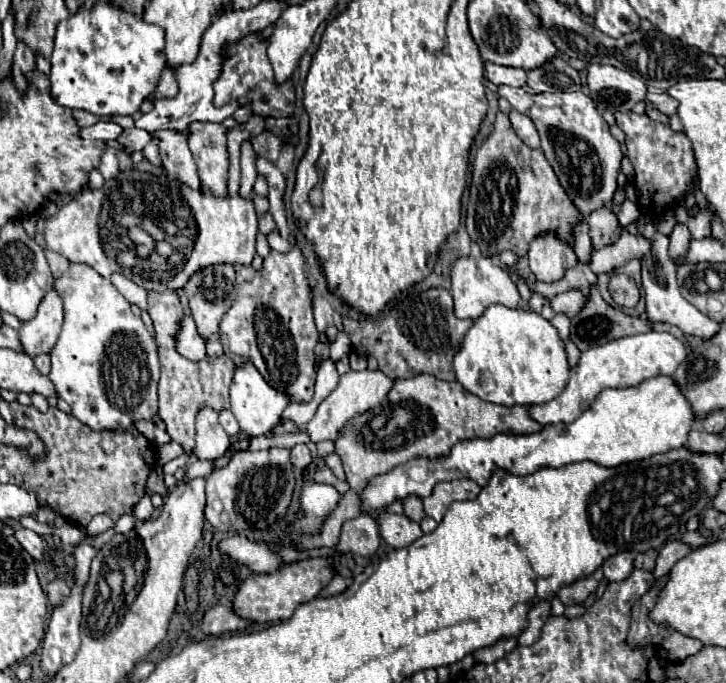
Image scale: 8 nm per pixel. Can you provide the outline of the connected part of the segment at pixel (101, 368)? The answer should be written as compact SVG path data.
M71 264L63 276L53 280L53 290L59 290L59 296L63 298L65 322L59 340L51 350L49 380L55 384L57 396L71 406L71 414L93 430L125 430L133 426L133 422L149 420L157 414L157 342L141 316L133 314L119 290L87 264Z

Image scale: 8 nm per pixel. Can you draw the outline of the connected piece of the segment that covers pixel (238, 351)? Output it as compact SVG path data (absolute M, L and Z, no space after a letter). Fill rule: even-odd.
M293 248L287 254L271 250L253 280L239 286L233 306L223 316L219 336L225 354L237 366L251 362L271 388L283 390L291 402L305 404L311 402L315 390L317 366L313 350L319 342L319 330L313 320L311 292L303 262L299 248Z

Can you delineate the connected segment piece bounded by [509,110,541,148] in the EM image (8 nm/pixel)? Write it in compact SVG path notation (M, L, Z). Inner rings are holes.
M511 110L509 120L511 120L511 124L513 124L515 134L517 134L517 136L519 136L519 138L527 144L527 146L531 146L531 148L541 148L541 142L539 142L539 132L535 130L535 124L531 122L531 118L529 118L529 116L519 114L519 112Z

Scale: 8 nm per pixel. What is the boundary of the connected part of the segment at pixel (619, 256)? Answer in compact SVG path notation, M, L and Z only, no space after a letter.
M623 232L619 236L619 242L611 246L603 246L603 250L593 250L591 252L591 270L595 274L603 274L609 270L615 270L623 266L631 258L643 258L651 250L651 240L643 236L631 236L629 232Z

